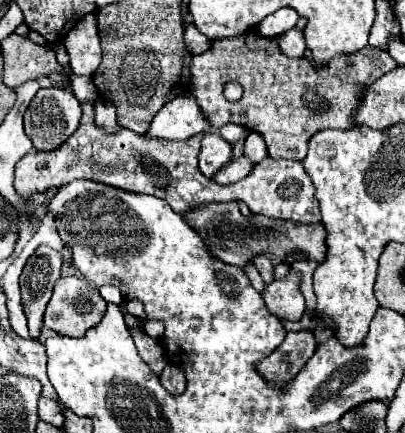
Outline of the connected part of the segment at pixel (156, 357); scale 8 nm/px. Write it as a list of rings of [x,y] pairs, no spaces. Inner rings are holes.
[[[125,300],[119,304],[119,308],[121,308],[123,316],[125,316],[125,324],[127,324],[127,328],[129,328],[131,336],[133,336],[133,340],[135,340],[135,346],[137,346],[137,350],[139,350],[139,356],[151,366],[151,370],[153,370],[155,374],[161,374],[161,370],[163,370],[165,364],[167,364],[165,348],[163,348],[157,340],[153,340],[153,338],[147,336],[145,332],[141,332],[139,320],[127,312]]]

